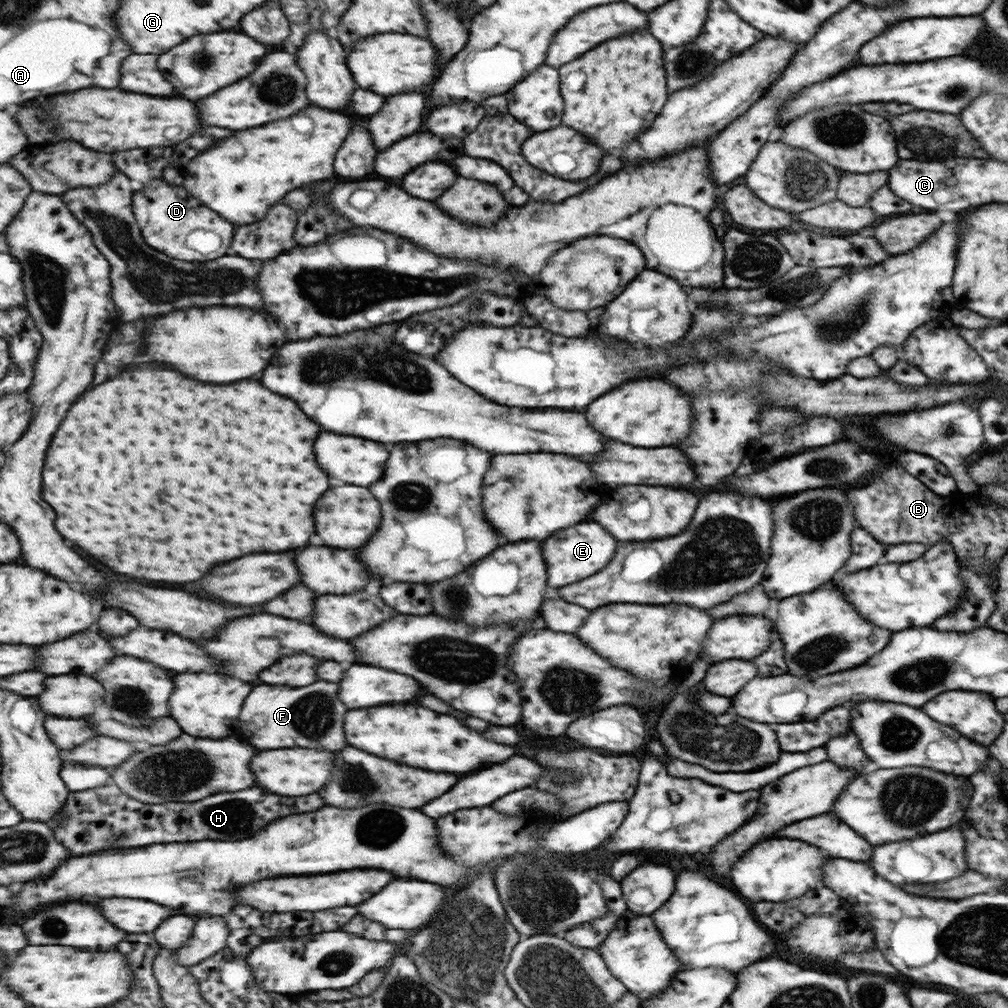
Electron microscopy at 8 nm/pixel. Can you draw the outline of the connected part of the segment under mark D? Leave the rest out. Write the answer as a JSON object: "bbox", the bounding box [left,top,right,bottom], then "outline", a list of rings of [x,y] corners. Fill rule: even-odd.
{"bbox":[134,175,235,262],"outline":[[[155,175],[150,183],[145,186],[137,186],[134,191],[134,213],[139,226],[143,230],[143,237],[147,244],[155,250],[164,252],[167,256],[189,262],[207,262],[221,256],[227,256],[229,246],[235,236],[235,224],[219,216],[215,210],[211,210],[204,202],[196,199],[185,185],[172,185],[168,183],[163,175]],[[195,230],[213,230],[223,238],[221,248],[213,252],[213,256],[201,256],[197,250],[189,248],[185,240]]]}

